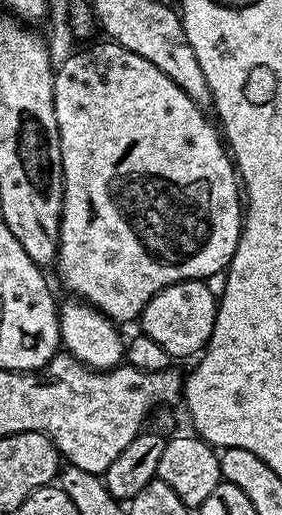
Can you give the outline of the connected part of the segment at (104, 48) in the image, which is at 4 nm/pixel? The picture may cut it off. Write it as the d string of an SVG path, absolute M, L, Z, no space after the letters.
M101 41L64 59L62 67L57 67L54 76L54 111L62 153L62 219L58 229L56 267L63 284L74 293L71 295L75 299L96 307L111 322L123 324L133 318L135 321L150 303L152 296L164 288L177 282L205 280L213 273L225 271L242 235L244 206L240 201L240 179L236 167L215 123L210 123L202 115L205 114L203 107L197 106L175 82L168 80L168 76L164 76L164 72L160 72L152 60L144 60L144 56L124 48L118 42Z

